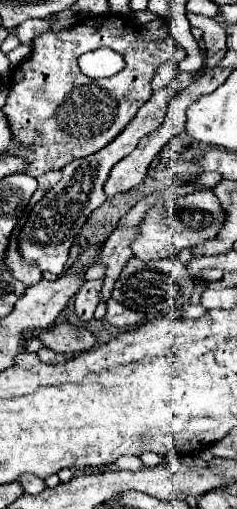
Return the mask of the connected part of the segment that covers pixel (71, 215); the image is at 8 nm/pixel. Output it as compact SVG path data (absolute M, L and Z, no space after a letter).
M169 85L167 89L155 91L151 99L137 111L135 119L107 147L103 147L103 151L97 151L87 159L75 159L63 169L61 181L39 203L35 203L23 229L17 235L19 253L27 263L35 263L37 267L41 267L41 271L51 271L57 275L65 271L69 249L77 233L81 231L87 215L107 199L103 185L107 181L107 175L111 173L111 167L119 163L119 159L127 157L135 149L135 143L139 143L141 137L149 135L163 123L167 115L167 103L171 97L173 97L173 85Z

